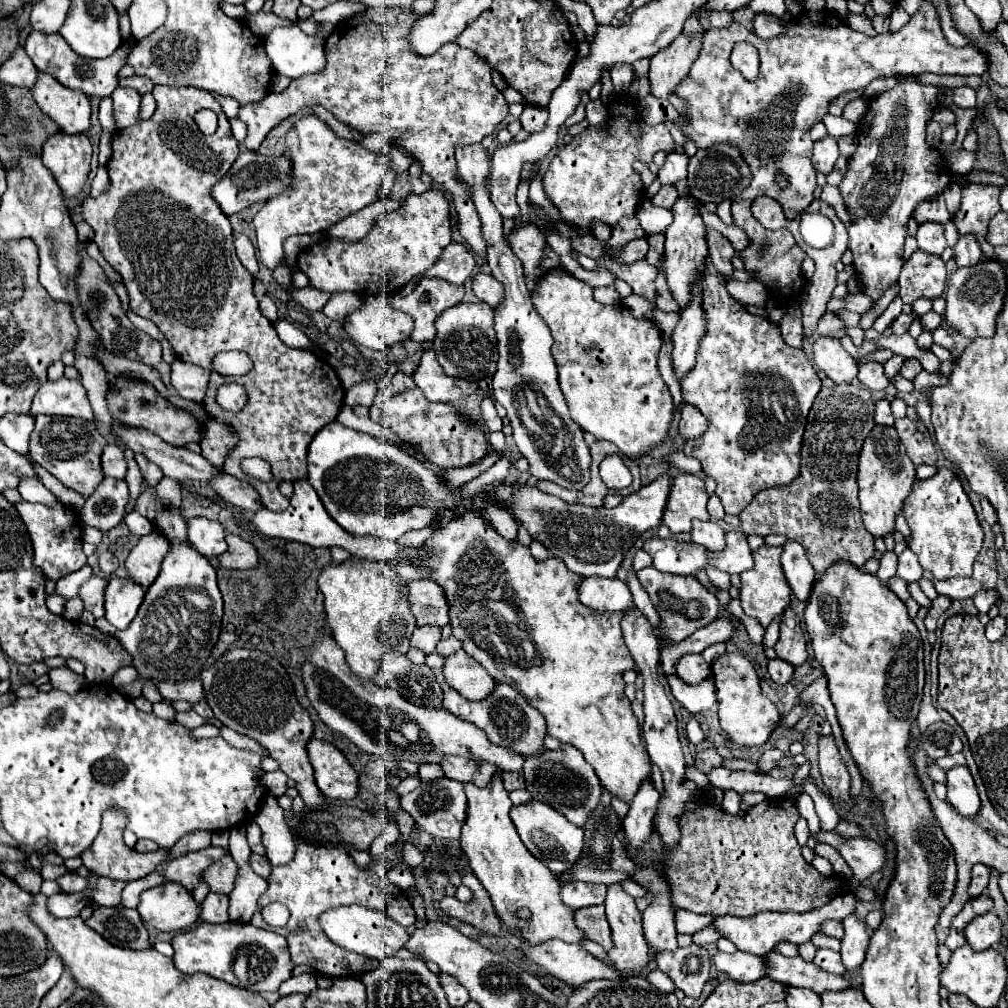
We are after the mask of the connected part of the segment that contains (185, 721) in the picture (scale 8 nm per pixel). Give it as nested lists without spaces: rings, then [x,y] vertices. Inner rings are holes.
[[[189,711],[189,713],[177,713],[177,721],[179,721],[181,725],[189,727],[189,729],[195,729],[195,727],[199,727],[199,725],[205,723],[205,719],[199,717],[195,711]]]

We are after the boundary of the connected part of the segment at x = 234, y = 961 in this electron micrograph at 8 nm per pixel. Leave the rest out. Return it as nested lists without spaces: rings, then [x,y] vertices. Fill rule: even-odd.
[[[199,923],[195,929],[179,931],[173,941],[171,941],[175,955],[173,955],[173,965],[181,973],[207,973],[215,979],[221,979],[229,985],[249,989],[253,993],[265,993],[265,991],[277,991],[283,981],[291,977],[293,963],[287,951],[287,941],[283,935],[253,927],[251,923]],[[245,959],[249,965],[249,983],[243,983],[237,973],[235,965],[241,965],[239,961]]]

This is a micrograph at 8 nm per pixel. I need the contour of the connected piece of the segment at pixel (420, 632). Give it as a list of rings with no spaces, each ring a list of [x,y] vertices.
[[[437,625],[415,627],[415,631],[411,635],[411,645],[425,653],[431,653],[437,647],[439,639],[441,639],[441,627],[437,627]]]

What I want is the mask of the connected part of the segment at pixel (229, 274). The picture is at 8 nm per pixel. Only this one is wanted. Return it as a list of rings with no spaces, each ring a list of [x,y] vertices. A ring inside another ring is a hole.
[[[155,87],[153,97],[157,101],[157,109],[151,119],[139,121],[129,129],[115,131],[113,155],[107,163],[109,189],[95,199],[85,199],[81,205],[81,215],[93,227],[93,241],[97,243],[99,251],[103,253],[107,263],[121,275],[129,295],[129,309],[153,321],[167,337],[175,355],[181,361],[211,371],[211,381],[205,395],[205,411],[211,417],[223,419],[225,423],[233,425],[239,435],[239,445],[225,459],[225,473],[251,483],[259,491],[267,509],[283,511],[289,505],[289,499],[279,493],[279,483],[299,481],[307,477],[307,447],[321,427],[335,421],[343,405],[345,389],[335,367],[331,367],[327,361],[307,349],[287,347],[279,339],[271,321],[265,319],[259,311],[259,301],[253,295],[253,277],[249,271],[245,271],[245,267],[235,255],[231,223],[211,197],[211,187],[221,181],[221,177],[225,177],[225,173],[231,169],[233,161],[239,155],[239,145],[231,135],[229,121],[221,105],[211,97],[211,93],[195,87]],[[203,107],[213,109],[219,119],[217,131],[207,137],[201,135],[193,123],[195,111]],[[231,349],[247,351],[251,355],[255,365],[245,377],[227,377],[211,369],[213,355]],[[225,383],[237,383],[245,389],[247,405],[237,413],[225,411],[215,403],[217,389]],[[247,457],[259,457],[267,461],[271,465],[273,479],[265,483],[247,475],[241,469],[241,461]]]

